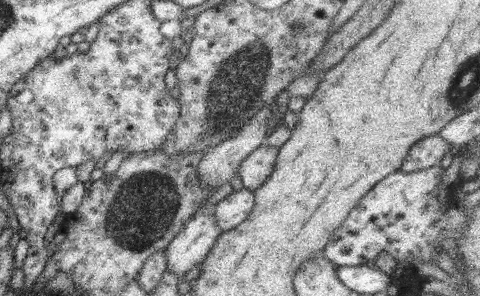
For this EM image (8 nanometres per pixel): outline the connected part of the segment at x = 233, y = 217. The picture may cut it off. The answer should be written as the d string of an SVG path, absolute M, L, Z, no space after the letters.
M244 187L240 191L232 191L212 208L218 228L223 232L236 228L248 218L254 205L255 196L252 190Z

